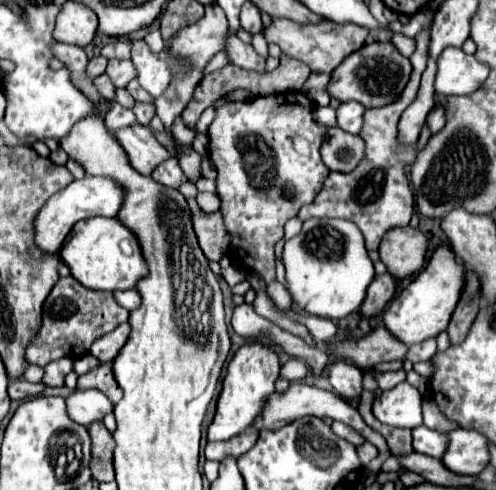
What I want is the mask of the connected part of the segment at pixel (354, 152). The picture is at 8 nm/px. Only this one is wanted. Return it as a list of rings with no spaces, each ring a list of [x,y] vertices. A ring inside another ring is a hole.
[[[337,126],[327,132],[327,140],[321,146],[321,158],[331,172],[351,172],[363,156],[365,142],[361,136],[347,134]]]

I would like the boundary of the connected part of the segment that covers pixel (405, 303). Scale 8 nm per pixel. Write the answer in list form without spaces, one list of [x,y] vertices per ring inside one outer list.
[[[441,244],[427,266],[411,280],[407,288],[401,290],[397,298],[389,302],[383,312],[385,328],[405,346],[419,344],[427,338],[435,338],[449,324],[451,312],[455,310],[455,300],[459,300],[459,288],[463,288],[463,268],[455,262],[455,254],[447,244]]]

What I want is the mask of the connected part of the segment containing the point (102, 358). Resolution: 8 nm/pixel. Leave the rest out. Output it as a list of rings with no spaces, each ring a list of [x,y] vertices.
[[[121,324],[113,332],[109,332],[107,336],[101,336],[99,340],[95,340],[95,344],[91,346],[91,354],[99,362],[113,362],[115,356],[125,346],[125,342],[129,340],[129,334],[131,334],[131,326],[129,324]]]

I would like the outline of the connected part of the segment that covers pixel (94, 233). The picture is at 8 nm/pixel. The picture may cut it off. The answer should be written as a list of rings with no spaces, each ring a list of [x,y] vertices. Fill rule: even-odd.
[[[87,218],[73,226],[61,252],[71,276],[91,290],[131,290],[147,276],[147,260],[137,236],[115,218]]]

